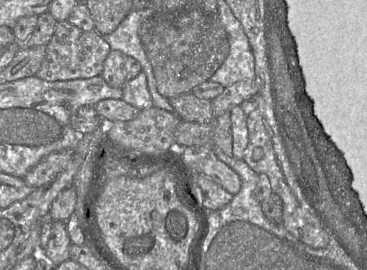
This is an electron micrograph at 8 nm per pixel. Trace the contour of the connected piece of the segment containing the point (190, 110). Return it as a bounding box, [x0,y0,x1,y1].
[169,92,215,125]

